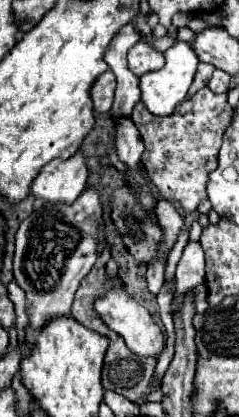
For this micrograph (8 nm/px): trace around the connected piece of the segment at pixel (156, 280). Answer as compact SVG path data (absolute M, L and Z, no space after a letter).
M156 261L154 267L148 267L146 281L148 281L148 291L152 295L158 295L160 293L160 287L164 285L164 265Z

